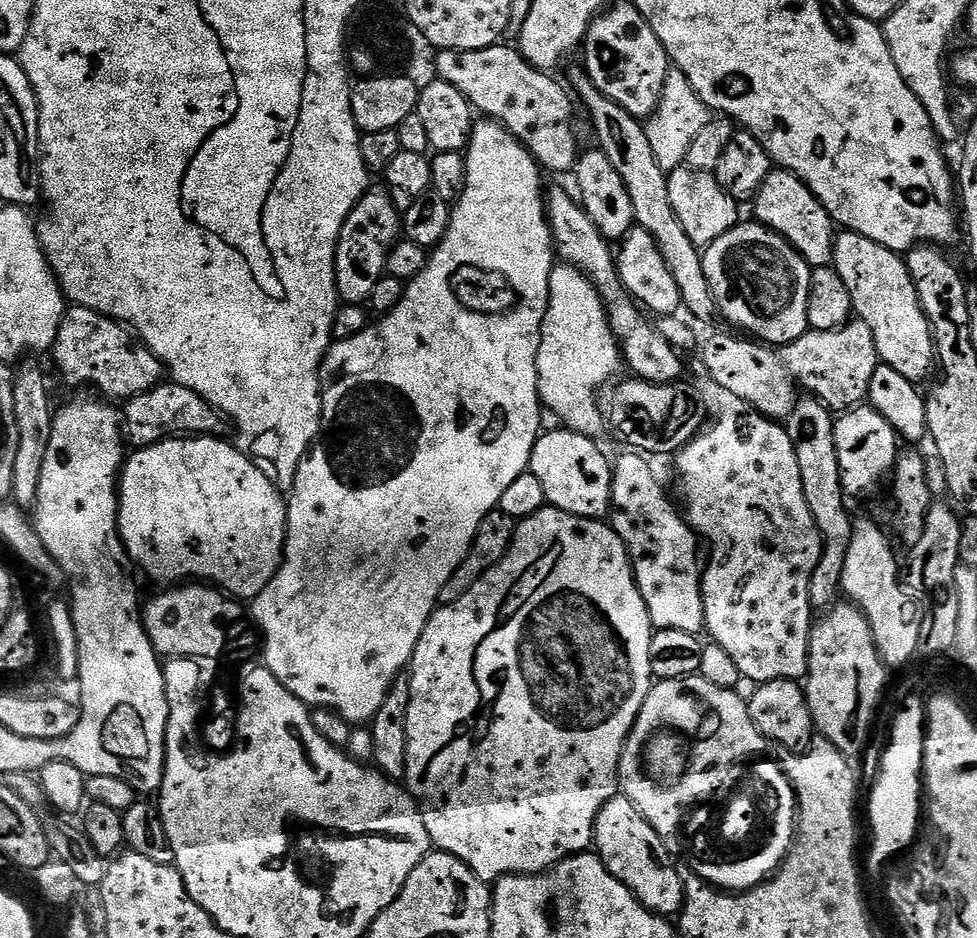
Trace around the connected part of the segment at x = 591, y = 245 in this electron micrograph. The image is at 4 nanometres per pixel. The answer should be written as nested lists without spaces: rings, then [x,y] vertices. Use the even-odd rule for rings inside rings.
[[[560,188],[554,189],[553,192],[551,189],[546,196],[546,215],[559,259],[565,264],[579,268],[598,290],[604,308],[608,311],[610,330],[620,345],[623,363],[632,371],[629,373],[635,379],[655,384],[677,383],[684,372],[684,360],[680,357],[683,355],[660,333],[659,327],[649,319],[645,309],[641,308],[624,289],[624,283],[616,269],[613,245],[600,233],[598,226],[594,226],[583,204],[573,193],[571,196]]]

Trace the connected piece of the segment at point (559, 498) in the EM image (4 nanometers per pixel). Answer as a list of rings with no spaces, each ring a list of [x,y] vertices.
[[[563,426],[557,432],[545,431],[537,436],[528,463],[534,478],[542,486],[545,501],[566,514],[591,520],[604,520],[612,510],[612,464],[604,457],[597,441],[586,434],[572,432]]]

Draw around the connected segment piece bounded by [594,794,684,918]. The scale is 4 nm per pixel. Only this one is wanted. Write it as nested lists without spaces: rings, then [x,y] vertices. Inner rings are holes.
[[[617,794],[602,806],[596,819],[596,834],[594,837],[594,852],[600,861],[623,884],[636,895],[636,897],[659,916],[672,918],[684,907],[684,883],[680,877],[678,864],[672,861],[669,845],[638,814],[634,802],[623,794]]]

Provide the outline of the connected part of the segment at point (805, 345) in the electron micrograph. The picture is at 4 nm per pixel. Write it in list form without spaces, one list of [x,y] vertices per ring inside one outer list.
[[[858,318],[843,328],[831,328],[825,332],[804,333],[798,341],[800,347],[800,384],[818,400],[823,400],[829,409],[847,409],[856,406],[867,397],[870,378],[878,363],[874,334]]]

